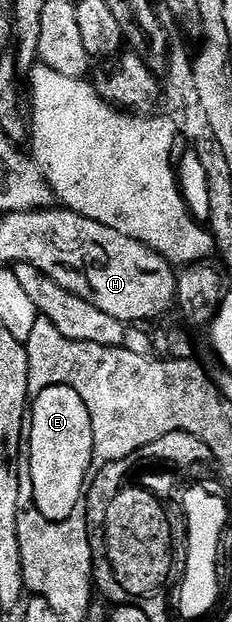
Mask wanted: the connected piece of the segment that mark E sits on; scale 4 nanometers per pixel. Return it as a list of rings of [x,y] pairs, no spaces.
[[[55,385],[34,395],[29,410],[27,457],[31,464],[33,502],[48,522],[66,522],[78,511],[87,486],[87,474],[95,460],[93,450],[93,421],[73,388]]]

